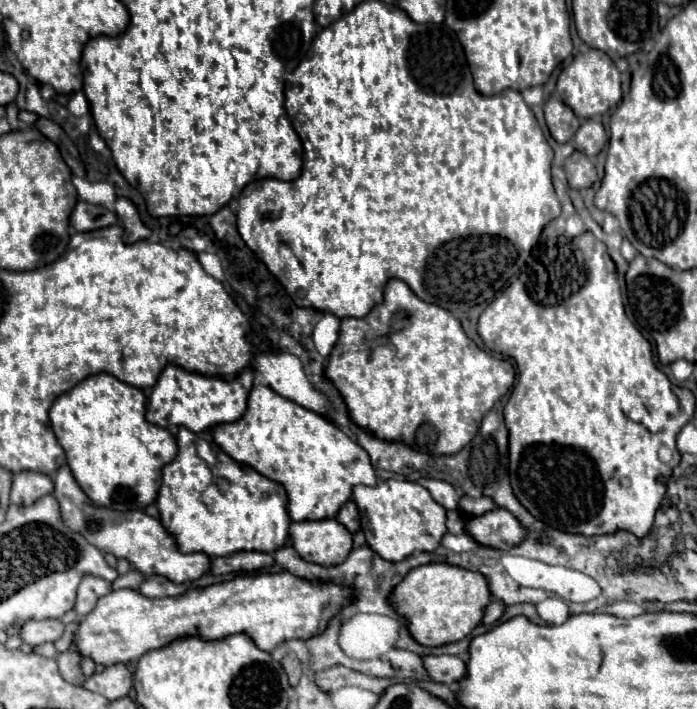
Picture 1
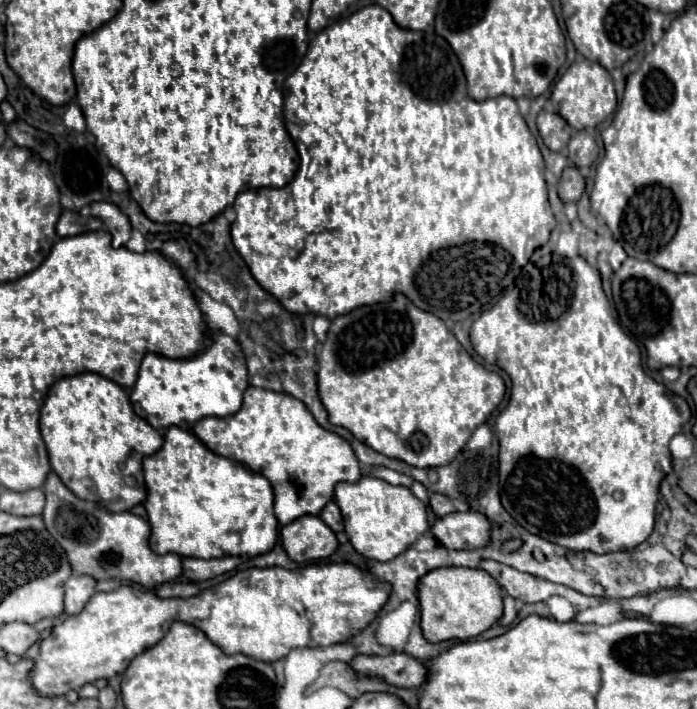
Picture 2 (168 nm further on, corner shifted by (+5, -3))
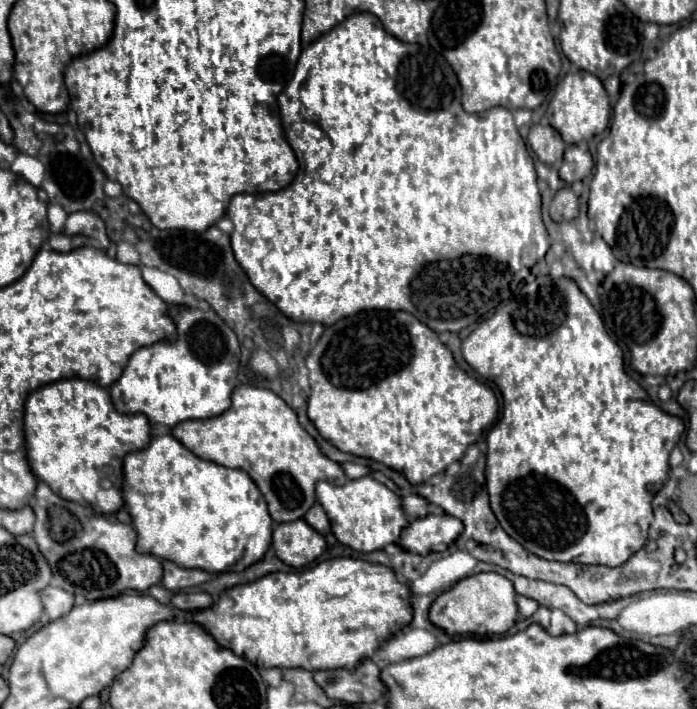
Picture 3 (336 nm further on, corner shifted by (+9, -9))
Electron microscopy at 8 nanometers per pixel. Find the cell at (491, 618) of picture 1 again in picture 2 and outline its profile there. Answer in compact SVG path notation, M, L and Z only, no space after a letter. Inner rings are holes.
M503 594L503 616L499 620L499 626L509 626L517 616L517 608L515 608L515 600L507 594Z

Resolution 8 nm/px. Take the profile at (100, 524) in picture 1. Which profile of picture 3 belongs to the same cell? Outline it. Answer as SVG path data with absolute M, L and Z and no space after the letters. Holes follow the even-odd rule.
M43 482L37 484L35 496L31 500L31 508L37 514L33 536L35 536L35 542L39 544L39 550L45 556L47 564L51 566L51 572L53 572L51 584L55 584L71 594L81 594L89 602L93 602L93 600L117 596L125 590L143 592L149 586L161 582L161 576L163 576L161 562L155 556L135 552L137 534L135 534L133 526L123 524L123 522L115 520L113 516L91 514L89 506L81 506L81 504L63 500L61 496L53 494L51 488ZM49 506L61 506L61 508L69 510L73 516L77 516L77 520L83 526L83 536L79 538L79 542L55 542L51 538L49 514L47 514Z

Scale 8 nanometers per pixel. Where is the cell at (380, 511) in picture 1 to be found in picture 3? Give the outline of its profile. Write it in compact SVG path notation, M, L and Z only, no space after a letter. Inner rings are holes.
M371 476L347 480L343 486L317 482L315 496L317 496L317 502L323 506L323 510L327 512L335 538L341 544L351 546L353 550L359 550L359 552L381 550L383 546L397 542L399 532L407 526L407 518L401 508L399 496L391 492L385 484L373 480Z

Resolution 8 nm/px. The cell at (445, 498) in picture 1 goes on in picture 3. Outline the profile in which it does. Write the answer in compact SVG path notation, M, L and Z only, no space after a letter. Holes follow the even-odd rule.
M345 463L341 466L349 479L357 479L371 474L371 470L367 466L356 463Z

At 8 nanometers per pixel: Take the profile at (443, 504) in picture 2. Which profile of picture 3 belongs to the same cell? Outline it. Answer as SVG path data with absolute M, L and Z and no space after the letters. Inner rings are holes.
M409 494L409 496L403 496L401 498L401 506L403 506L403 512L409 520L417 520L417 518L423 518L427 516L427 500L417 496L417 494Z

